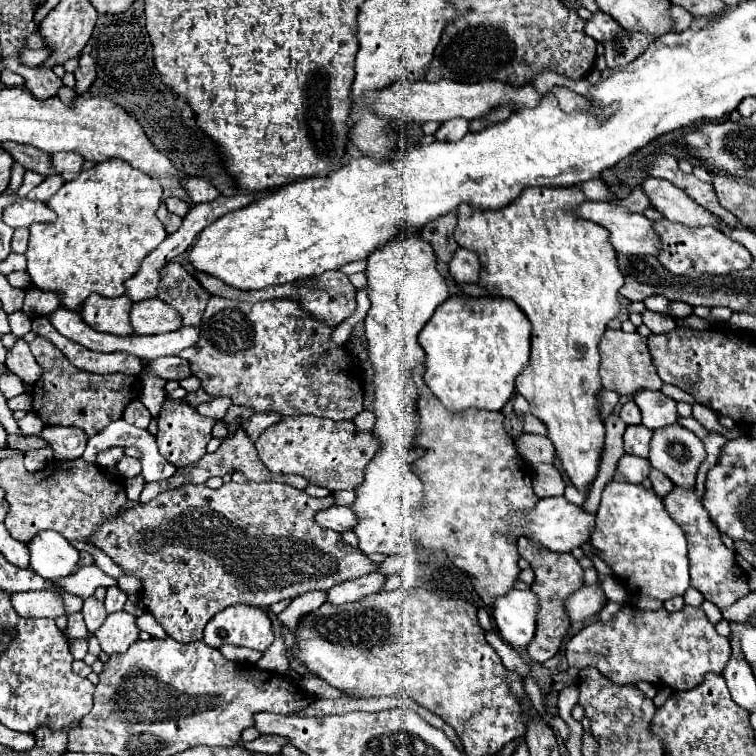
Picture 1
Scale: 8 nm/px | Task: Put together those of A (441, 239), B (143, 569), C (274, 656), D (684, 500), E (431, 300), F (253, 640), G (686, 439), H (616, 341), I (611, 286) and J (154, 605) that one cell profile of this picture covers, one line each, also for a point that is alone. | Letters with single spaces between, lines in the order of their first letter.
A
B J
C
D
E
F
G
H
I

